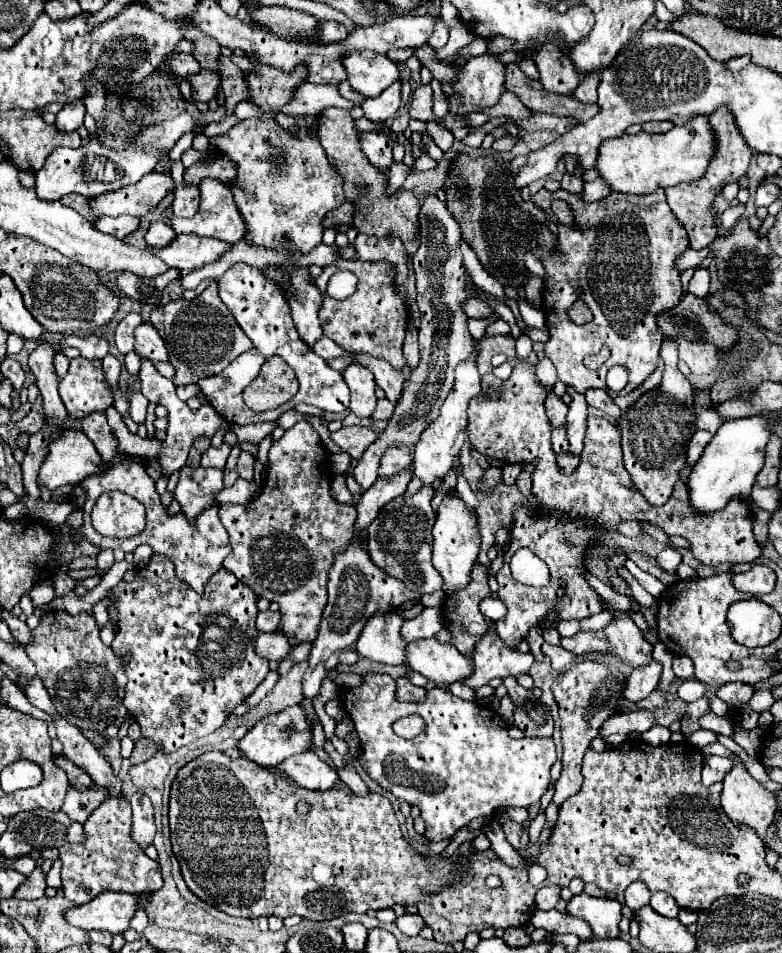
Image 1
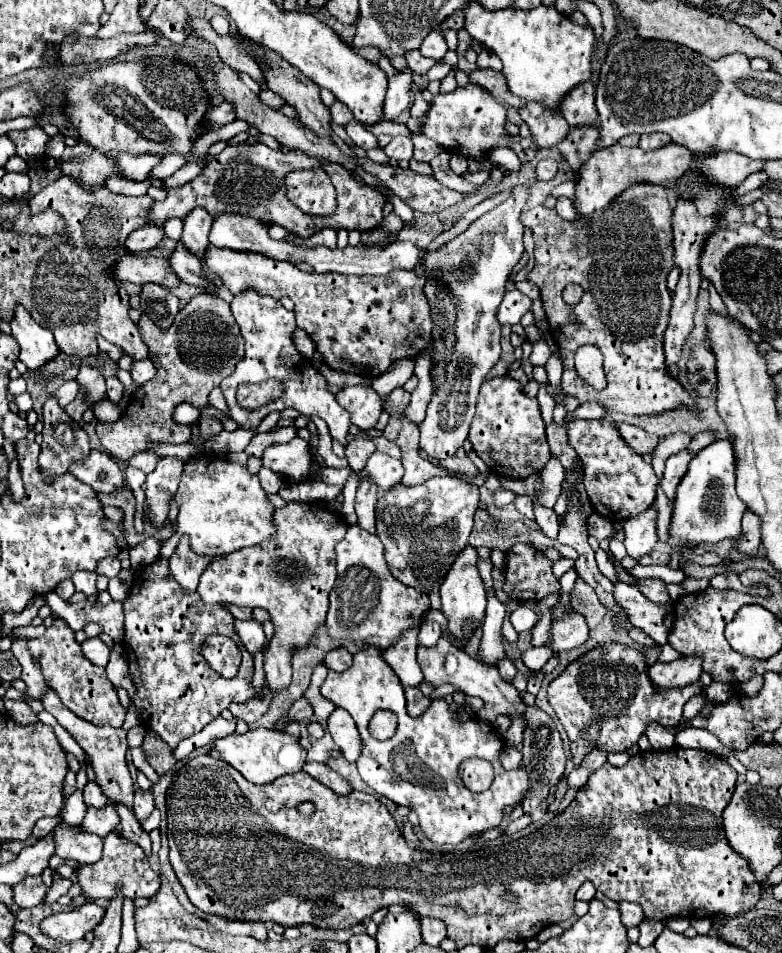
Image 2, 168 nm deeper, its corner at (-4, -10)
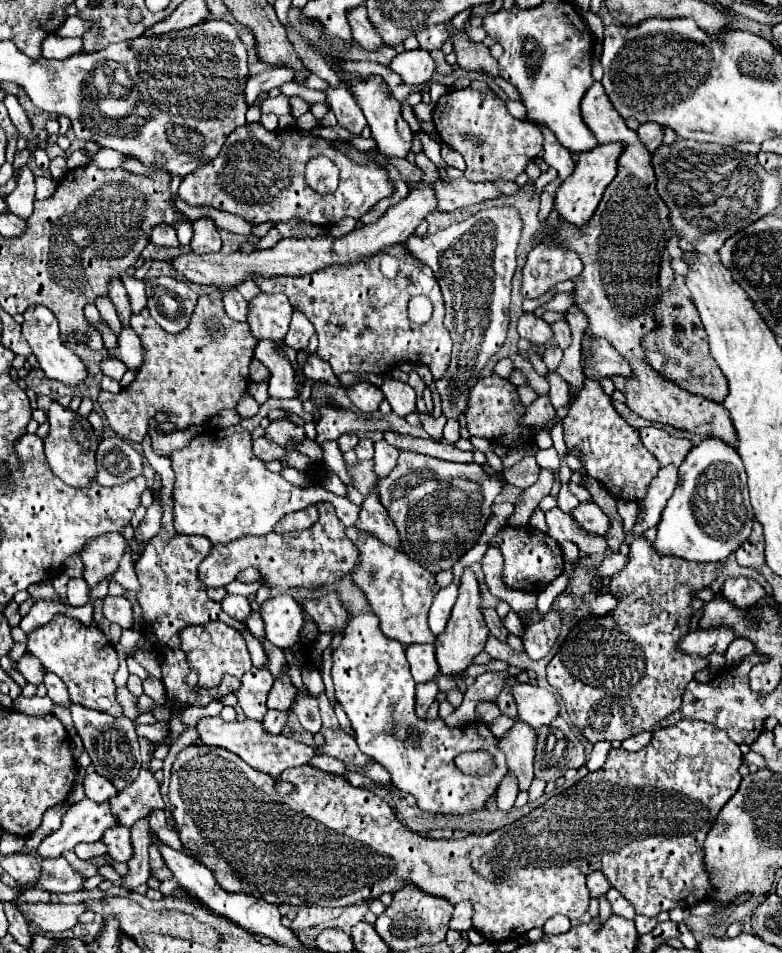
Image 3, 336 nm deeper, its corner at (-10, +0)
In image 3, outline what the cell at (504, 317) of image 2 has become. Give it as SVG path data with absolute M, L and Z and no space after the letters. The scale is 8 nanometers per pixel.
M538 244L522 268L520 294L524 300L540 298L550 286L570 280L582 272L582 262L576 252L562 248L544 248Z

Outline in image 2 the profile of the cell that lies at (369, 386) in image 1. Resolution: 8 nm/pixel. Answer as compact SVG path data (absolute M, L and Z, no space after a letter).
M346 386L338 392L338 402L348 410L352 424L360 430L370 430L382 414L382 398L372 386Z

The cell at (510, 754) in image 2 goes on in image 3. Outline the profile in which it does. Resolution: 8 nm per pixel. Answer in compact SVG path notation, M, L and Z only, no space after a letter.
M507 774L501 781L498 792L496 792L496 805L502 811L510 811L514 806L519 793L517 780L514 776Z

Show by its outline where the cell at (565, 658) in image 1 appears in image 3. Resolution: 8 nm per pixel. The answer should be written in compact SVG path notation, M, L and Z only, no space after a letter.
M510 612L510 614L502 620L502 624L508 628L508 632L510 632L510 634L516 634L518 638L522 638L522 636L524 636L526 626L522 624L522 620L518 618L518 614L516 614L516 612Z

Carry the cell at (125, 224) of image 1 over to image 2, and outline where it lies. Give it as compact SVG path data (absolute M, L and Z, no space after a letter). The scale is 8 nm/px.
M146 226L146 228L140 228L140 230L134 230L128 240L126 240L126 248L132 250L134 254L136 252L148 252L148 250L154 250L160 240L164 238L164 230L158 228L158 226Z

